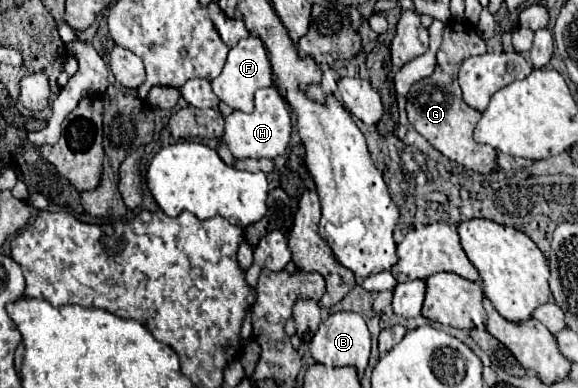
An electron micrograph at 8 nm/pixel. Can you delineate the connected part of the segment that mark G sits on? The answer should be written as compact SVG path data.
M453 21L445 25L443 31L443 41L441 47L437 51L437 67L435 71L417 81L415 85L411 85L409 93L407 93L407 117L409 123L437 149L441 151L445 157L449 157L451 161L457 161L459 165L463 165L469 171L475 173L493 173L497 171L497 151L489 145L481 145L473 139L473 129L481 117L479 111L475 111L473 107L469 107L463 97L461 97L461 89L457 83L457 71L461 67L461 63L471 57L471 55L481 55L485 53L485 41L479 37L477 27L467 21Z

